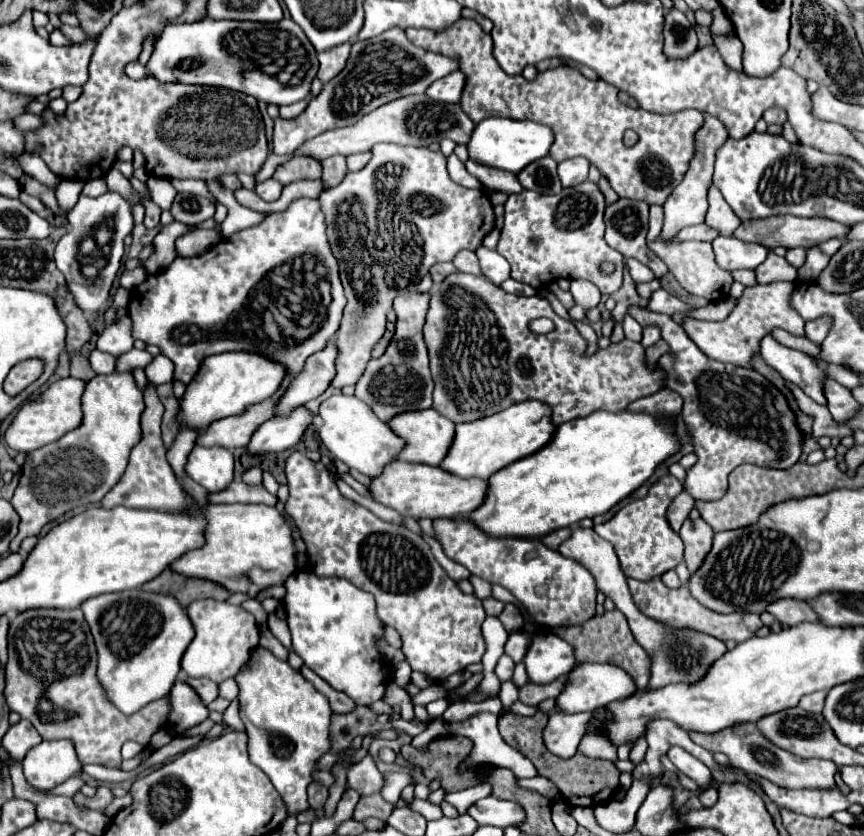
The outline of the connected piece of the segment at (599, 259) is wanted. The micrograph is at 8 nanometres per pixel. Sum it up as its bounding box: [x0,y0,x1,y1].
[497,181,623,295]

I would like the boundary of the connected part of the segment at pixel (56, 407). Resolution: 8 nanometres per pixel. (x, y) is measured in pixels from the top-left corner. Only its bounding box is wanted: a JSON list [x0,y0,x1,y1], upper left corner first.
[5,377,85,453]

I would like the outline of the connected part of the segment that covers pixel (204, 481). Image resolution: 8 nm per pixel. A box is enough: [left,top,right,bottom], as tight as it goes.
[185,447,233,493]

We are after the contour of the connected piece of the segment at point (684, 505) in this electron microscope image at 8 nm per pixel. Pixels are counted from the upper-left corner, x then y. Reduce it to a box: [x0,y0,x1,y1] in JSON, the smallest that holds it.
[667,491,695,531]

